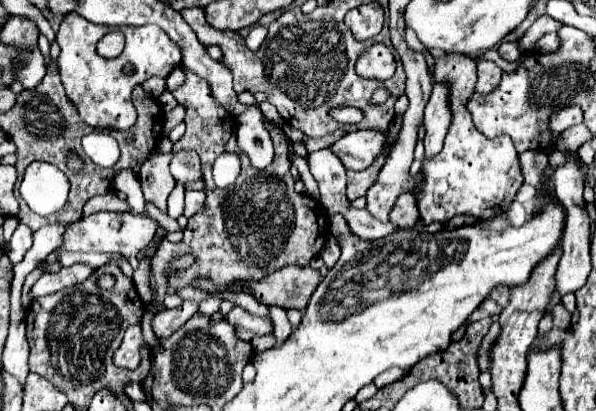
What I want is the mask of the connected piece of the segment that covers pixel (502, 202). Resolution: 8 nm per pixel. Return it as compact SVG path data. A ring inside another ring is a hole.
M447 53L435 59L431 73L443 73L449 85L449 107L453 109L453 119L445 137L443 151L433 159L425 161L425 187L419 191L417 207L423 223L447 223L455 215L473 215L475 219L491 219L507 213L519 187L523 185L523 175L519 167L519 157L509 135L499 135L495 139L483 137L471 121L465 107L467 99L475 91L477 65L473 57L463 53Z

